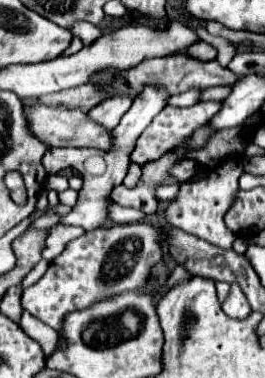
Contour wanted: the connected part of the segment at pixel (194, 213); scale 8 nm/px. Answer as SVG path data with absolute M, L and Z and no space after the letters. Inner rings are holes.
M233 161L233 163L227 163L215 171L211 171L205 179L201 181L195 181L195 183L183 183L179 187L179 193L177 197L169 203L167 211L165 211L165 219L169 225L173 227L179 227L183 229L185 233L191 233L195 237L201 237L203 241L211 243L211 245L217 245L217 247L223 247L223 249L229 249L233 245L233 241L237 239L235 233L231 233L225 223L223 223L223 217L225 213L229 211L233 199L235 199L235 193L239 189L237 185L237 179L239 175L243 173L243 165L239 161Z

